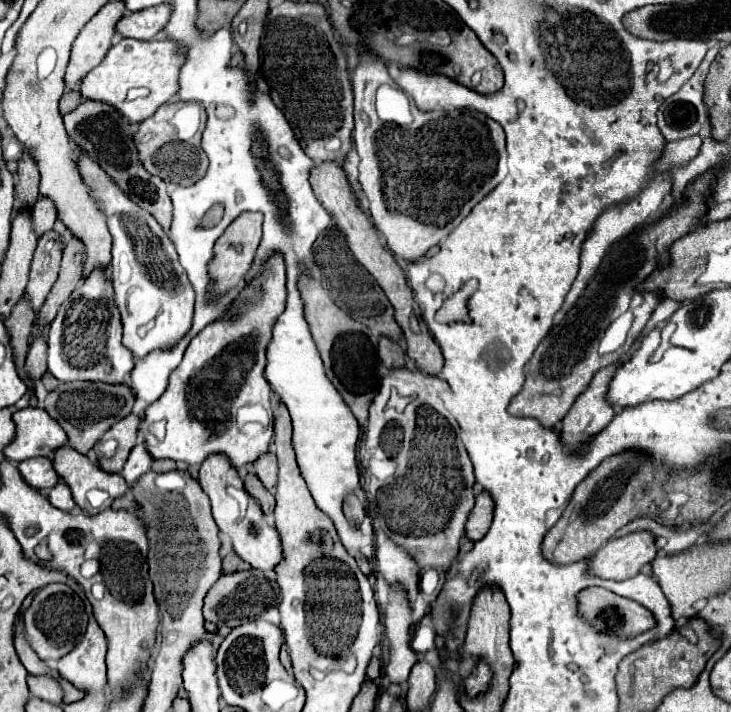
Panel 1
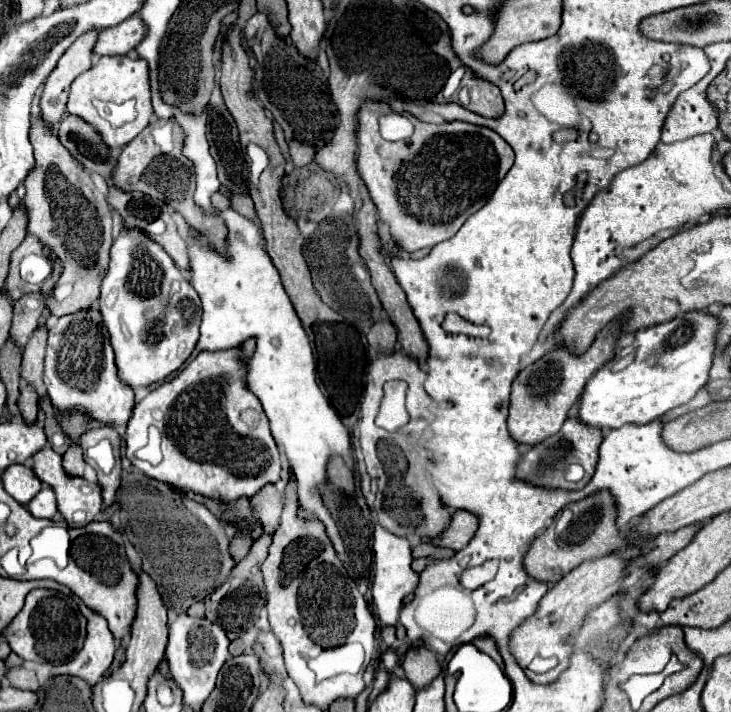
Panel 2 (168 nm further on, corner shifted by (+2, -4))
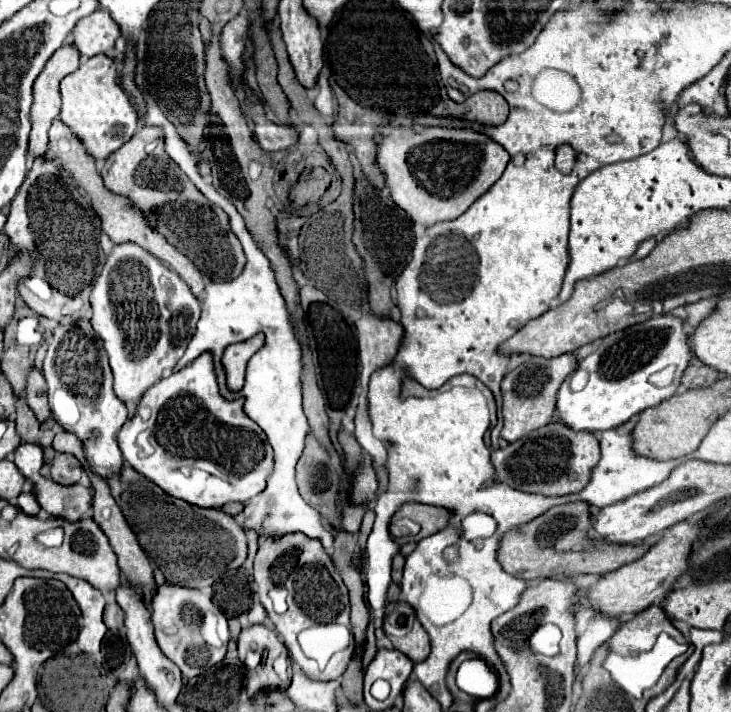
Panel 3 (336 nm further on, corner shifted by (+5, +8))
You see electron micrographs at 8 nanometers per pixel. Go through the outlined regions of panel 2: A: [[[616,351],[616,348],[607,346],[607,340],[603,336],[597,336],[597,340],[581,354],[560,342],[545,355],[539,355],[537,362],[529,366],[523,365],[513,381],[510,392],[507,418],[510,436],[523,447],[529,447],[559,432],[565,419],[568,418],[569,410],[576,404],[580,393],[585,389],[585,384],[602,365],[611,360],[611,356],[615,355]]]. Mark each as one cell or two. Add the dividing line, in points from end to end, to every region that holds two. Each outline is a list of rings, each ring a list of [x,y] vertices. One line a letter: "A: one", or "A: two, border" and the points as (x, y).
A: one

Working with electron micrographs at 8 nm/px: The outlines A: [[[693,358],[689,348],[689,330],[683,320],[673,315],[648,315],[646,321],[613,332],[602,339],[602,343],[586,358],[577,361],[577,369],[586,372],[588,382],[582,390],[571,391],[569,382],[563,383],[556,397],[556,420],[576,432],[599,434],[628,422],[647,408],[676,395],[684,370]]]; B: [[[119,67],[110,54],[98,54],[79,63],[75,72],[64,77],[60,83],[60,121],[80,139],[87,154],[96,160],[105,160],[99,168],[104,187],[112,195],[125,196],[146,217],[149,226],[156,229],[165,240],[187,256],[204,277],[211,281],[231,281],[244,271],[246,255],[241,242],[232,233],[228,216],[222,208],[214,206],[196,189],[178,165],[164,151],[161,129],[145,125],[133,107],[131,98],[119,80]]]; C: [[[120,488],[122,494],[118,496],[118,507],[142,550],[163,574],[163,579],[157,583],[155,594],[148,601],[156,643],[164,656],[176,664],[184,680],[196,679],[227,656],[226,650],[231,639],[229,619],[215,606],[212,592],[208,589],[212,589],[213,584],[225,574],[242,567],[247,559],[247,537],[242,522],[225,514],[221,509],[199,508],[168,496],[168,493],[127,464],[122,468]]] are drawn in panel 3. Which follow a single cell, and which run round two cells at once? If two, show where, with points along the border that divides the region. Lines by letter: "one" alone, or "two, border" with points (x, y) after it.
A: one
B: two, border (142, 122), (118, 149), (104, 159)
C: two, border (161, 579), (187, 587), (207, 589)

